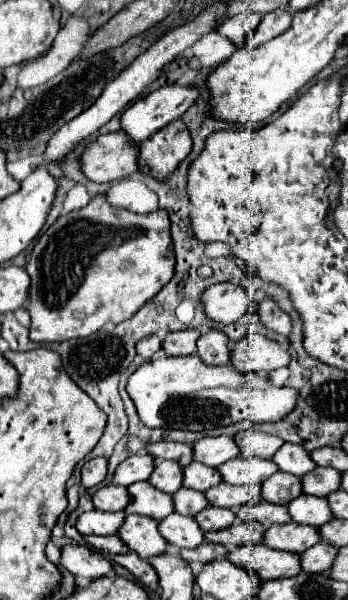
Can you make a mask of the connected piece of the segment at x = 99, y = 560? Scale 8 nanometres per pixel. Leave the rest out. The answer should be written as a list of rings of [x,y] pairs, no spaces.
[[[65,546],[61,550],[61,564],[79,580],[93,582],[97,578],[109,576],[113,572],[111,562],[89,546]]]

